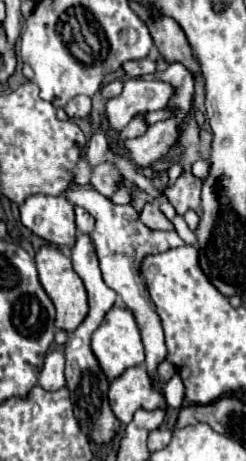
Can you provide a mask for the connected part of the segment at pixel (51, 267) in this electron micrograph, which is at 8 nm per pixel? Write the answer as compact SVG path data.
M42 246L36 252L36 266L38 266L42 288L46 290L46 294L50 296L50 300L56 306L56 322L54 322L54 326L58 330L64 330L64 332L70 334L72 330L76 330L76 326L80 326L80 322L88 314L88 298L86 298L84 284L80 282L80 276L74 272L70 256L64 254L62 250L58 250L56 246Z

